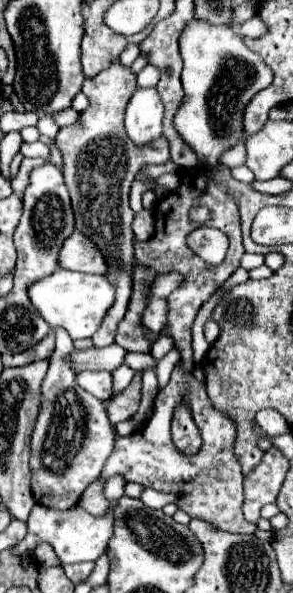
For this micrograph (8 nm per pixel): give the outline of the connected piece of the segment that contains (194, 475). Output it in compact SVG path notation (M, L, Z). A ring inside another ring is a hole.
M176 364L172 370L170 382L162 388L154 400L154 412L146 422L144 430L140 428L126 436L116 438L114 452L106 460L100 478L108 480L116 474L124 476L128 482L138 482L142 486L150 486L158 492L170 492L178 496L176 506L190 514L192 518L202 518L214 524L220 530L236 532L236 534L254 534L256 524L246 522L242 514L242 470L240 462L236 462L236 454L232 444L236 442L236 422L220 410L212 408L212 402L206 394L204 382L194 376L194 368L186 370L182 364ZM180 404L188 404L192 418L202 434L202 448L198 454L186 456L176 450L170 434L174 408Z

